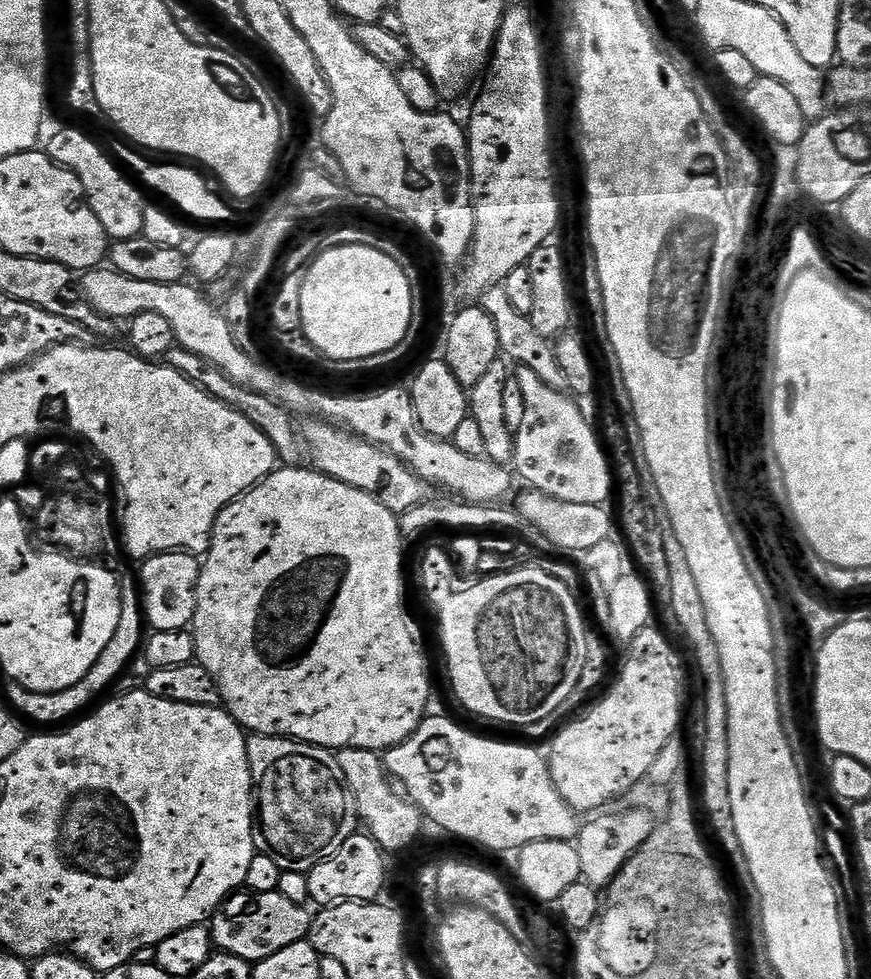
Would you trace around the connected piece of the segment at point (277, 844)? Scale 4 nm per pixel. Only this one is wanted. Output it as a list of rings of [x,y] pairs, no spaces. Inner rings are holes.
[[[248,736],[248,761],[252,771],[254,804],[258,809],[258,826],[253,827],[257,853],[274,858],[281,872],[307,873],[318,862],[338,854],[338,846],[346,838],[357,835],[356,799],[338,766],[336,752],[289,740],[287,736]]]

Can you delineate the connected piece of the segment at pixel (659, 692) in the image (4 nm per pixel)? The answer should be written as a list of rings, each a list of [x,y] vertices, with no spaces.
[[[655,626],[643,628],[631,637],[630,644],[628,661],[612,689],[579,718],[569,720],[550,740],[552,756],[550,752],[547,762],[552,781],[577,814],[595,813],[600,810],[595,808],[647,781],[656,761],[669,747],[668,739],[680,728],[679,654]]]

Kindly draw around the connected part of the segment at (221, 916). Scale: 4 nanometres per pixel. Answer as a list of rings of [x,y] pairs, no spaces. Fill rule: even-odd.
[[[237,891],[228,897],[219,908],[216,909],[210,920],[210,931],[213,945],[219,951],[229,952],[238,958],[249,962],[265,960],[270,954],[278,954],[278,950],[286,950],[286,946],[294,946],[294,942],[308,939],[308,931],[312,929],[313,913],[302,904],[290,902],[290,898],[282,898],[280,892],[250,892]]]

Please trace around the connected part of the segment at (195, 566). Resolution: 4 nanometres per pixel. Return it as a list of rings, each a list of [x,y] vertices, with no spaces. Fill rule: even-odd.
[[[159,552],[139,565],[138,584],[142,589],[142,607],[147,623],[157,632],[185,630],[196,609],[196,591],[201,561],[191,552]]]

